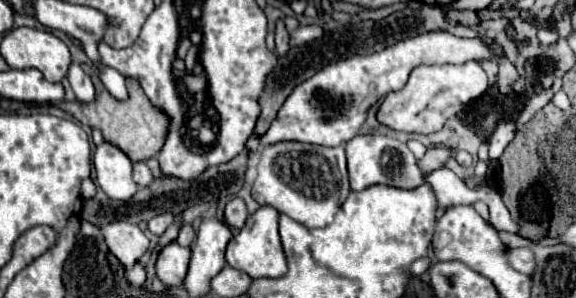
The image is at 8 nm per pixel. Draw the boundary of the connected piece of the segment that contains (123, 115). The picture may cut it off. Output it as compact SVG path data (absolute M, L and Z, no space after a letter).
M95 68L91 70L91 78L93 78L95 90L97 90L97 96L93 100L95 112L93 112L93 116L77 116L77 120L83 124L101 128L105 140L119 146L133 162L141 162L141 160L149 160L149 158L157 156L157 152L163 148L163 142L167 140L171 118L163 110L159 110L157 106L151 104L151 100L145 96L145 92L141 90L137 80L127 78L129 96L127 96L127 100L117 100L101 84Z

